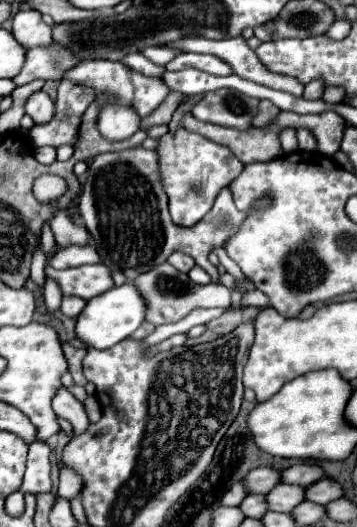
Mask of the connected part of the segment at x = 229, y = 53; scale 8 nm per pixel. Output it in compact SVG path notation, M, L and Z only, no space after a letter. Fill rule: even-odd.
M238 35L234 39L222 39L222 41L212 41L212 39L204 39L204 37L184 37L184 39L178 39L176 43L166 43L164 47L172 47L172 49L178 49L178 51L184 51L184 53L208 53L208 55L216 55L218 59L226 61L232 71L242 77L242 79L248 79L248 81L254 81L258 85L264 85L264 87L270 87L270 89L276 89L276 91L284 91L284 93L290 93L294 97L298 97L298 93L302 93L302 85L292 79L292 77L286 77L286 75L276 75L268 69L262 67L262 63L256 59L256 53L246 45L244 37Z

